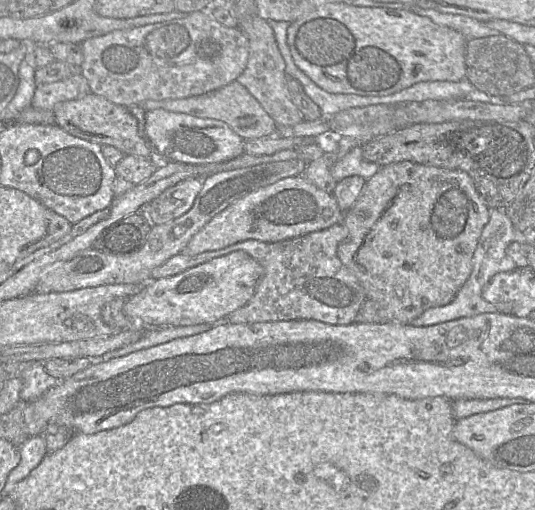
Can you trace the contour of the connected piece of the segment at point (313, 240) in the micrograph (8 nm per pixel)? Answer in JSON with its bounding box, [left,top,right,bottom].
[151,222,367,325]

